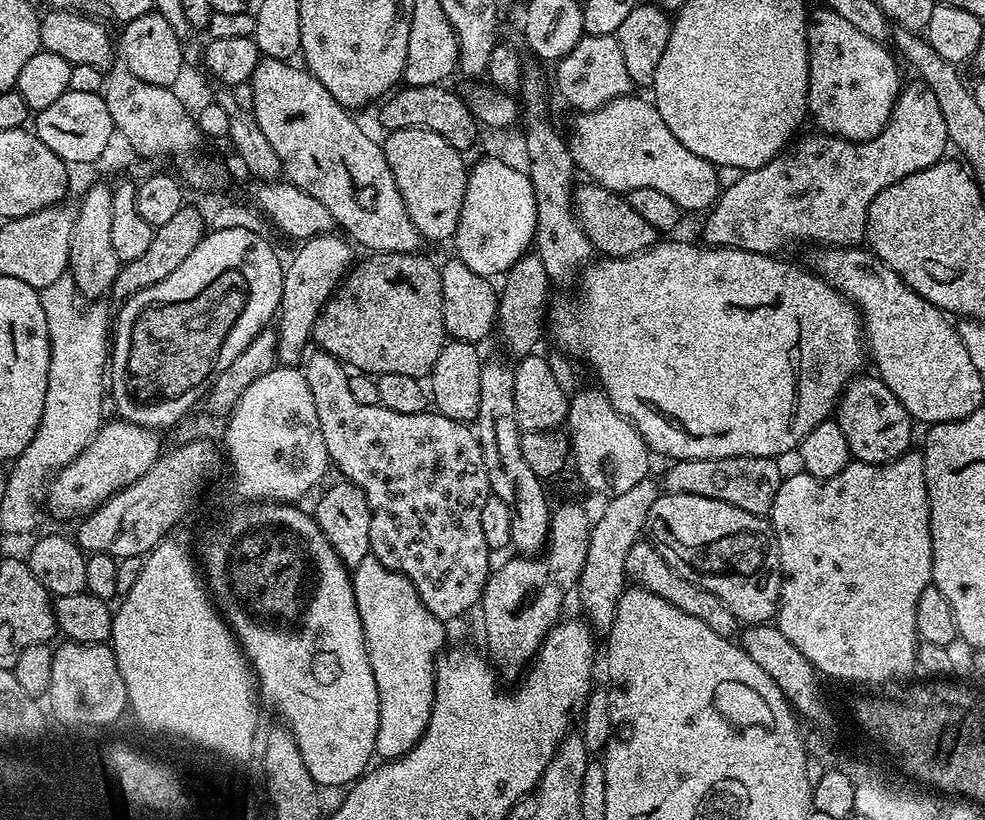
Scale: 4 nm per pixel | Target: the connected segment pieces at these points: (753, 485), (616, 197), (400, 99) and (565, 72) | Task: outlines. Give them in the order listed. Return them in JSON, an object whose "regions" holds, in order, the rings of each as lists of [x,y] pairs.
{"regions":[[[[731,456],[730,458],[694,458],[693,460],[677,460],[669,463],[664,472],[662,488],[668,494],[694,494],[702,498],[714,498],[718,502],[726,502],[730,506],[738,506],[738,510],[746,510],[750,514],[767,517],[774,506],[774,498],[780,489],[782,471],[775,459],[770,456]]],[[[584,182],[572,193],[572,206],[576,214],[576,221],[582,226],[586,238],[592,243],[593,249],[605,257],[633,256],[645,252],[657,243],[658,233],[646,218],[642,218],[634,206],[621,193],[611,192],[595,182]]],[[[444,84],[414,88],[401,87],[399,90],[393,91],[379,105],[379,108],[380,124],[388,132],[407,128],[425,128],[434,134],[442,134],[442,138],[446,138],[446,142],[450,142],[450,146],[454,146],[462,154],[467,153],[467,148],[478,144],[478,136],[476,140],[478,122],[474,118],[474,114],[468,109],[463,95],[459,91],[451,92]]],[[[581,36],[574,50],[570,50],[570,54],[555,61],[554,68],[556,88],[560,91],[561,98],[570,107],[576,108],[577,113],[598,110],[611,100],[629,95],[634,88],[630,74],[626,74],[622,46],[618,46],[615,36]]]]}

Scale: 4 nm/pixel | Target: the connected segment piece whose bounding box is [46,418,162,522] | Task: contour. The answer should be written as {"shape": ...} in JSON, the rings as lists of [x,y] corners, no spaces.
{"shape":[[[119,418],[110,420],[101,423],[96,437],[89,442],[86,450],[82,450],[82,454],[78,454],[78,458],[71,460],[66,467],[60,469],[48,481],[46,485],[46,508],[47,511],[49,508],[58,519],[76,522],[83,517],[91,516],[93,510],[101,508],[106,501],[111,500],[115,492],[120,492],[126,486],[138,482],[138,478],[142,478],[142,474],[146,474],[146,470],[150,470],[150,466],[154,466],[154,462],[160,459],[162,449],[160,449],[160,440],[156,437],[159,435],[153,429],[143,428]]]}

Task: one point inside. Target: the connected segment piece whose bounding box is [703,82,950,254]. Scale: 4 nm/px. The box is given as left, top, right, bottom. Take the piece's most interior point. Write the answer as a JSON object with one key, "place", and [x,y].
{"place":[820,189]}

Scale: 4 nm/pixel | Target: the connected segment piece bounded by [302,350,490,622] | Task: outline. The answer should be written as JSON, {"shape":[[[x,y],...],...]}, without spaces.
{"shape":[[[312,350],[307,353],[302,364],[302,371],[306,378],[306,386],[310,386],[310,394],[314,398],[314,410],[318,410],[318,426],[322,426],[322,438],[326,442],[329,461],[341,472],[343,479],[350,484],[357,484],[368,503],[370,518],[370,542],[368,543],[371,555],[395,572],[401,572],[408,581],[418,590],[426,610],[445,622],[459,620],[471,608],[479,605],[480,597],[484,595],[484,587],[490,575],[488,568],[488,556],[490,549],[486,546],[486,537],[482,534],[482,502],[490,495],[488,479],[486,478],[486,462],[482,458],[480,442],[476,438],[475,431],[467,423],[459,420],[451,420],[435,410],[425,410],[418,414],[394,414],[390,410],[379,406],[367,408],[358,402],[350,394],[350,372],[341,361],[335,360],[329,352]]]}

